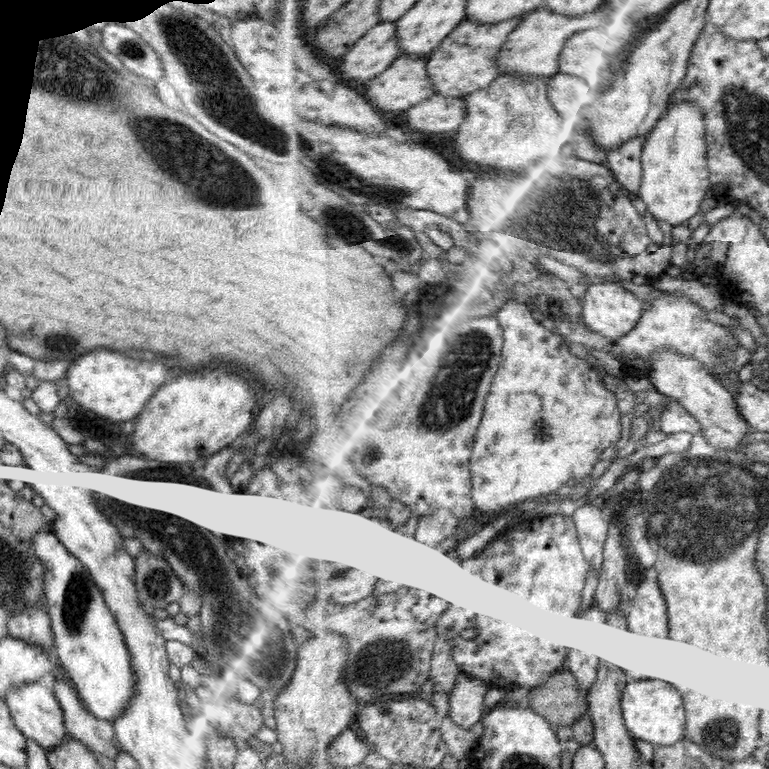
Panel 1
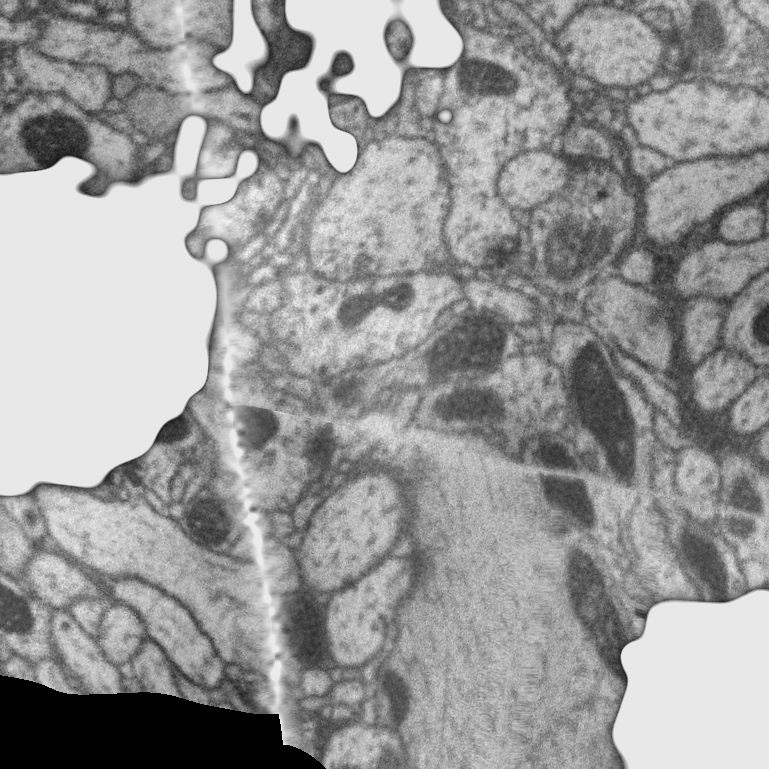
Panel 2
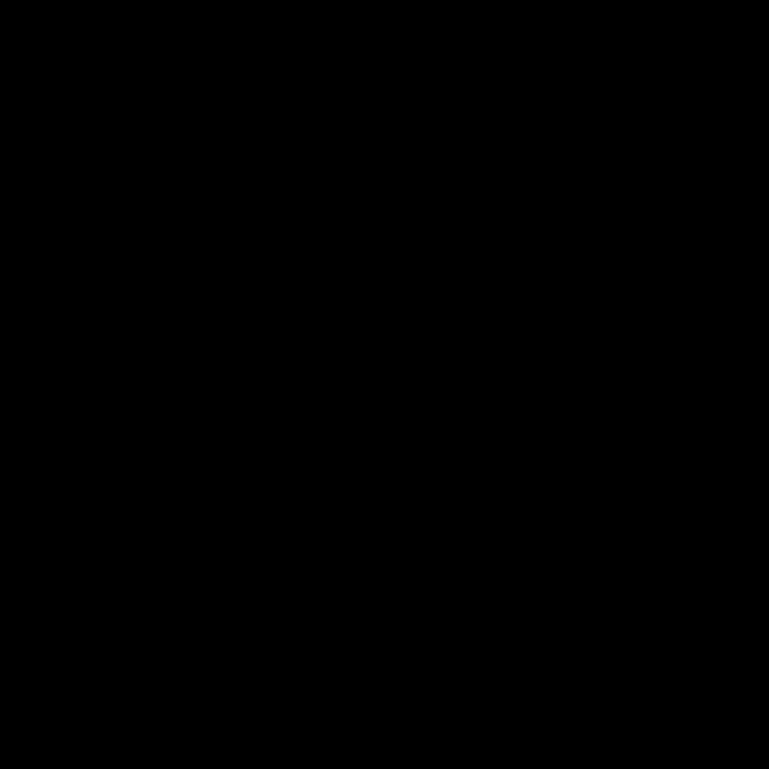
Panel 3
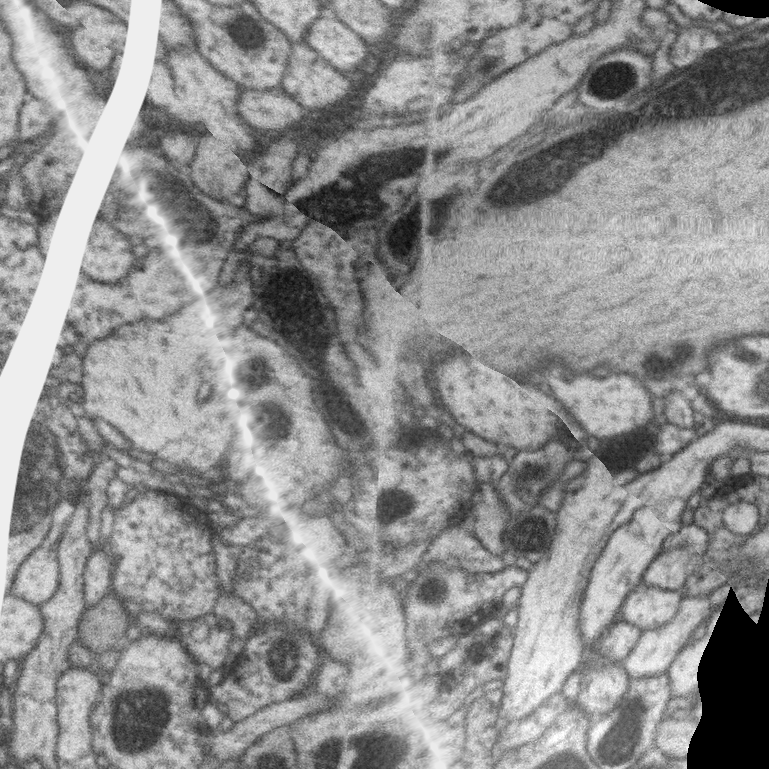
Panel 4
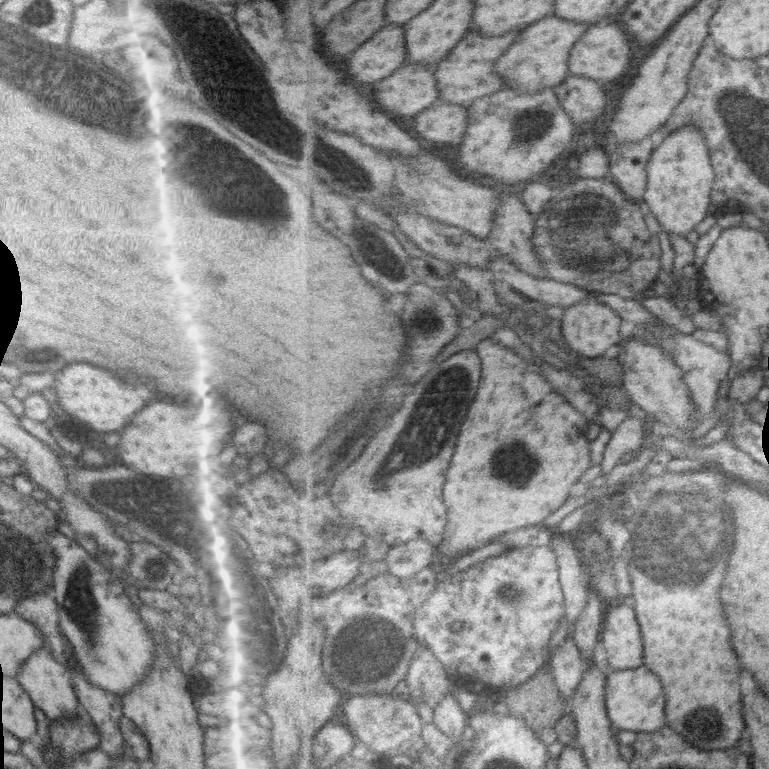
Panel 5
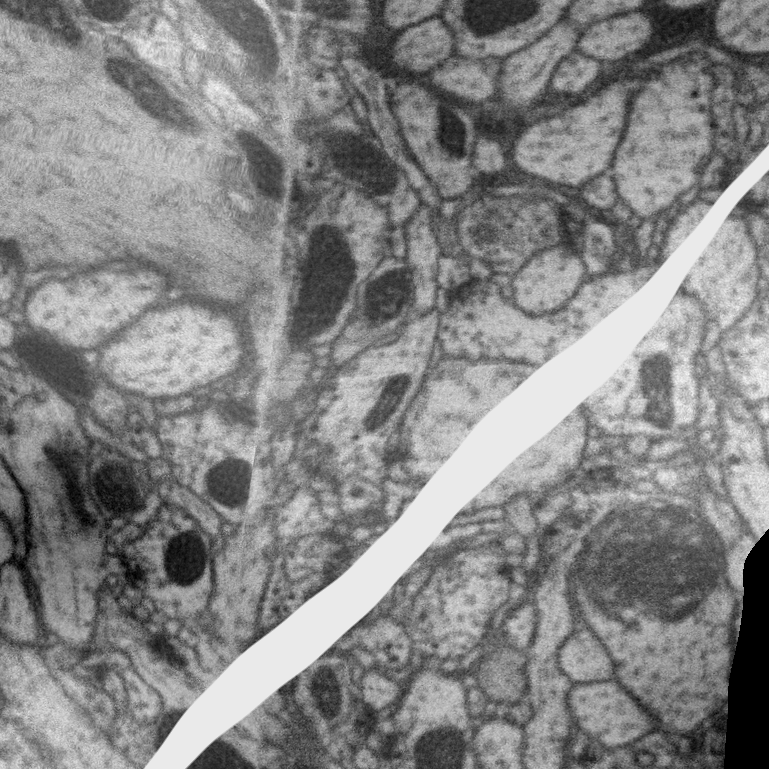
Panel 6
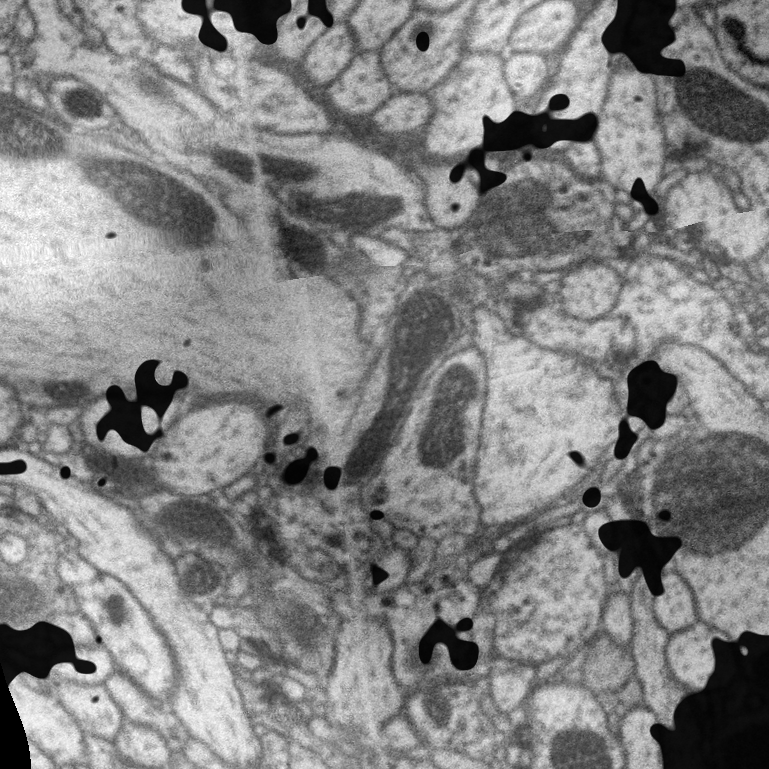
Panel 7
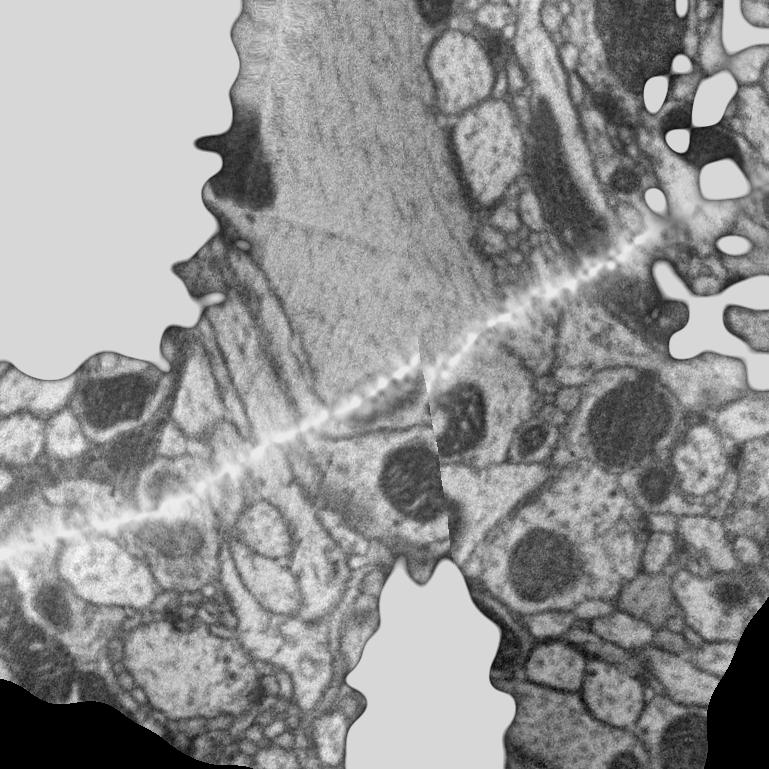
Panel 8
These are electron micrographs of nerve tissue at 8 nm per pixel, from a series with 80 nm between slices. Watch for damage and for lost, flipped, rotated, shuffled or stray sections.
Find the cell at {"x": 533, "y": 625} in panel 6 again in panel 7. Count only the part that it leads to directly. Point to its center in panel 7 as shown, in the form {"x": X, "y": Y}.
{"x": 619, "y": 620}

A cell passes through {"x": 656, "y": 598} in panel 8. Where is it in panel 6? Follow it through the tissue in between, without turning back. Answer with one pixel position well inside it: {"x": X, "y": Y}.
{"x": 502, "y": 675}

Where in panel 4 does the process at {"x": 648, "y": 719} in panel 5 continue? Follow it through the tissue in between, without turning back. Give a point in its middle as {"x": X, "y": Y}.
{"x": 4, "y": 629}

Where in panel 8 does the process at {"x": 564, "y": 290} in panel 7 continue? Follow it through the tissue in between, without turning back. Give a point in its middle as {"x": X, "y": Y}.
{"x": 261, "y": 528}

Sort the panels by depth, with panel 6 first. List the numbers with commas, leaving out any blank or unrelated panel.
6, 2, 4, 7, 1, 5, 8

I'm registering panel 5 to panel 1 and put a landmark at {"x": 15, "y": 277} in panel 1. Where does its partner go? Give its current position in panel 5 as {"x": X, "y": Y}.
{"x": 32, "y": 289}

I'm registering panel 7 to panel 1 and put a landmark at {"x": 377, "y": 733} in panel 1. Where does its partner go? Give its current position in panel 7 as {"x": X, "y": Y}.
{"x": 429, "y": 726}

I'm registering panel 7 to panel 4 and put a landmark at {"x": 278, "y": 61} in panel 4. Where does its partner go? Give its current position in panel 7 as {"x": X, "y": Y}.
{"x": 397, "y": 59}

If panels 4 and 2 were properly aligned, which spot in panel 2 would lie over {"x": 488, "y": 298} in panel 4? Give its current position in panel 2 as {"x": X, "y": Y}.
{"x": 474, "y": 528}

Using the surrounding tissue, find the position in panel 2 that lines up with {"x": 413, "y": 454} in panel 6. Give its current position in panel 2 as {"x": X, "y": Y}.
{"x": 334, "y": 256}

